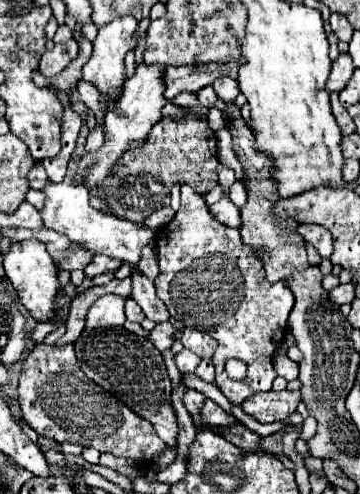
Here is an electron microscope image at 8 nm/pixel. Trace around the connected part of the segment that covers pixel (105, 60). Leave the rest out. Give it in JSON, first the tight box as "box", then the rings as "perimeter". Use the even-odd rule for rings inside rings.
{"box":[83,17,137,109],"perimeter":[[[117,17],[105,25],[97,27],[97,39],[93,41],[93,55],[91,59],[83,65],[83,79],[91,81],[101,95],[109,97],[109,109],[115,107],[115,99],[121,93],[121,85],[125,81],[125,65],[123,59],[127,55],[127,51],[131,51],[135,47],[135,29],[137,29],[137,19],[135,17]]]}

